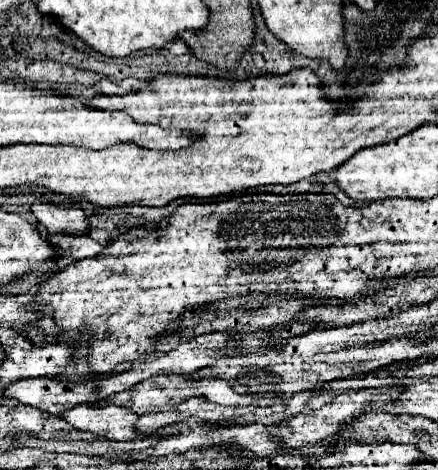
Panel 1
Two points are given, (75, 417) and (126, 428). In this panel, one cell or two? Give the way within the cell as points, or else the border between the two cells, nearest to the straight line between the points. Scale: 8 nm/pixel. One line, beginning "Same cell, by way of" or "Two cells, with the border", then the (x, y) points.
Same cell, by way of (111, 420), (120, 432)

